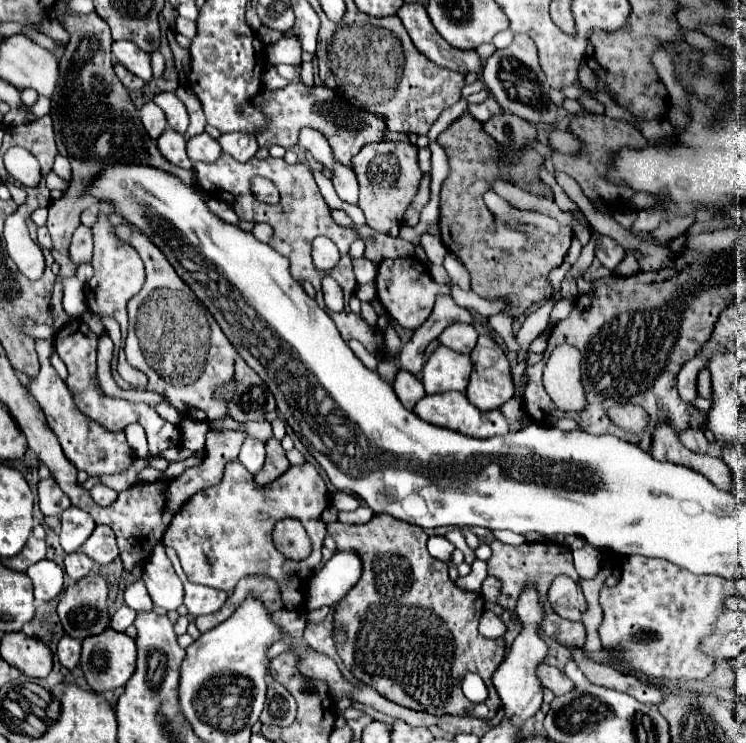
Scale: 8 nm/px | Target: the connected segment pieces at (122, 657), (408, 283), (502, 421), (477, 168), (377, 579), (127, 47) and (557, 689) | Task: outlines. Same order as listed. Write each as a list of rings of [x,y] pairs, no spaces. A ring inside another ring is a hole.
[[[107,629],[99,635],[83,639],[81,667],[83,667],[87,683],[97,693],[123,687],[129,681],[129,677],[135,673],[135,657],[137,657],[135,641],[125,633],[115,633],[113,629]]]
[[[397,257],[397,259],[383,259],[379,263],[379,271],[377,271],[377,279],[375,279],[375,287],[377,287],[377,299],[381,301],[381,305],[385,307],[385,311],[403,327],[403,329],[417,329],[423,325],[423,321],[427,321],[427,317],[433,311],[433,303],[437,299],[437,295],[441,293],[451,293],[449,285],[441,285],[437,283],[427,267],[417,259],[417,257]]]
[[[435,393],[435,395],[425,395],[417,405],[415,405],[415,415],[419,415],[423,421],[451,429],[451,431],[459,431],[463,435],[469,437],[477,437],[477,439],[487,439],[487,437],[495,437],[495,435],[505,435],[509,433],[509,423],[507,419],[501,415],[499,409],[493,411],[479,411],[477,407],[473,407],[465,393]]]
[[[461,115],[453,121],[437,141],[445,147],[451,171],[441,187],[441,215],[439,229],[445,247],[459,257],[459,261],[467,267],[471,275],[473,291],[483,299],[503,299],[507,303],[505,315],[519,319],[533,303],[541,303],[545,297],[555,295],[555,289],[549,283],[549,273],[559,267],[569,251],[573,233],[569,227],[561,227],[559,235],[549,235],[539,229],[531,231],[539,237],[539,241],[519,257],[501,255],[487,247],[483,239],[483,231],[491,225],[491,211],[483,203],[483,191],[489,189],[493,179],[505,179],[507,167],[499,165],[495,159],[499,157],[499,145],[495,139],[483,133],[481,123],[471,115]]]
[[[375,515],[361,525],[329,523],[327,533],[335,539],[337,549],[347,549],[347,543],[357,543],[363,559],[363,575],[359,583],[339,601],[333,611],[335,631],[345,629],[345,641],[337,643],[337,653],[355,675],[357,681],[375,687],[383,697],[415,711],[433,715],[473,715],[491,719],[501,707],[501,699],[491,683],[491,675],[503,661],[503,639],[485,639],[479,631],[479,617],[483,615],[483,599],[479,593],[461,591],[449,577],[449,565],[431,557],[427,551],[429,535],[391,515]],[[467,673],[477,673],[487,685],[489,697],[483,703],[469,701],[461,691],[461,681]]]
[[[115,41],[113,55],[115,55],[115,61],[127,67],[133,75],[141,77],[145,83],[151,81],[151,53],[141,51],[131,41]]]
[[[541,663],[537,667],[537,679],[541,681],[543,687],[551,689],[555,695],[563,695],[573,689],[573,683],[561,671],[557,667],[547,665],[547,663]]]

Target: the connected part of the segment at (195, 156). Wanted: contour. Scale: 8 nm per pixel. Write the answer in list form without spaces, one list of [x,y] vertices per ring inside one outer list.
[[[201,133],[201,135],[195,135],[187,141],[187,155],[193,163],[195,161],[211,163],[221,155],[221,145],[217,143],[217,139],[209,137],[207,133]]]

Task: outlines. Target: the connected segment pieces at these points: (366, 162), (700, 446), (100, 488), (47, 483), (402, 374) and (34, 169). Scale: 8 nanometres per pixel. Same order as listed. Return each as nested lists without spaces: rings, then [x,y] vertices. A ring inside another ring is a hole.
[[[409,141],[367,143],[367,147],[361,147],[353,161],[359,181],[359,207],[367,217],[367,225],[375,231],[399,231],[405,209],[415,197],[421,181],[417,145]]]
[[[687,429],[679,435],[679,439],[687,449],[691,449],[695,453],[707,453],[707,449],[709,449],[709,443],[701,429]]]
[[[95,485],[95,487],[91,489],[91,497],[93,497],[93,501],[95,501],[99,507],[109,507],[111,503],[115,503],[117,495],[119,495],[117,491],[113,491],[113,489],[105,487],[105,485]]]
[[[55,479],[39,481],[39,507],[43,515],[61,515],[69,505],[69,497],[59,489]]]
[[[399,369],[393,389],[395,389],[399,401],[403,403],[403,407],[407,407],[407,409],[413,409],[413,405],[425,395],[421,379],[417,375],[411,375],[409,371],[403,371],[403,369]]]
[[[12,147],[3,155],[7,173],[15,177],[25,187],[35,187],[41,179],[39,175],[39,163],[26,149]]]

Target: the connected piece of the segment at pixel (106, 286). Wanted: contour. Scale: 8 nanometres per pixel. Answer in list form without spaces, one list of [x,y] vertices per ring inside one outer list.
[[[99,203],[99,217],[97,223],[91,227],[93,229],[93,239],[95,239],[95,249],[93,249],[93,269],[95,275],[91,277],[91,281],[85,283],[85,299],[87,299],[87,307],[91,313],[103,317],[113,317],[119,325],[127,325],[127,301],[137,295],[145,283],[145,269],[143,269],[143,261],[137,255],[137,251],[119,241],[113,235],[113,225],[107,221],[107,215],[111,215],[113,209],[107,203]]]

